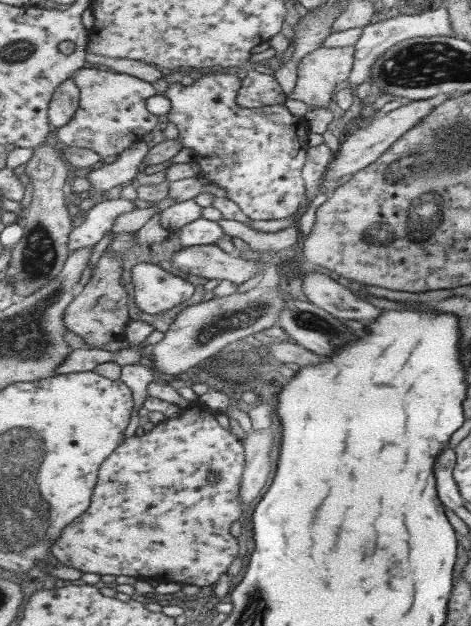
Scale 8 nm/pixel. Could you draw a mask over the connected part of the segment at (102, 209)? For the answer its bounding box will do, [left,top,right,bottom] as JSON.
[69,198,138,254]

